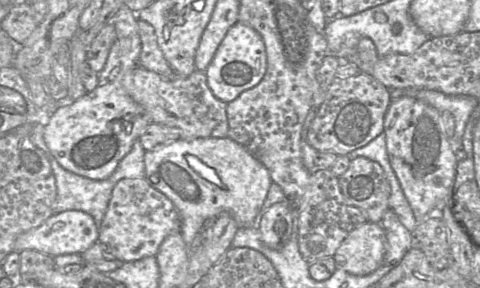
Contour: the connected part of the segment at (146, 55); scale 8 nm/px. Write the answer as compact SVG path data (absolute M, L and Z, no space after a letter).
M138 19L138 32L142 45L138 58L138 67L156 72L165 77L177 76L158 46L153 26L144 20Z

